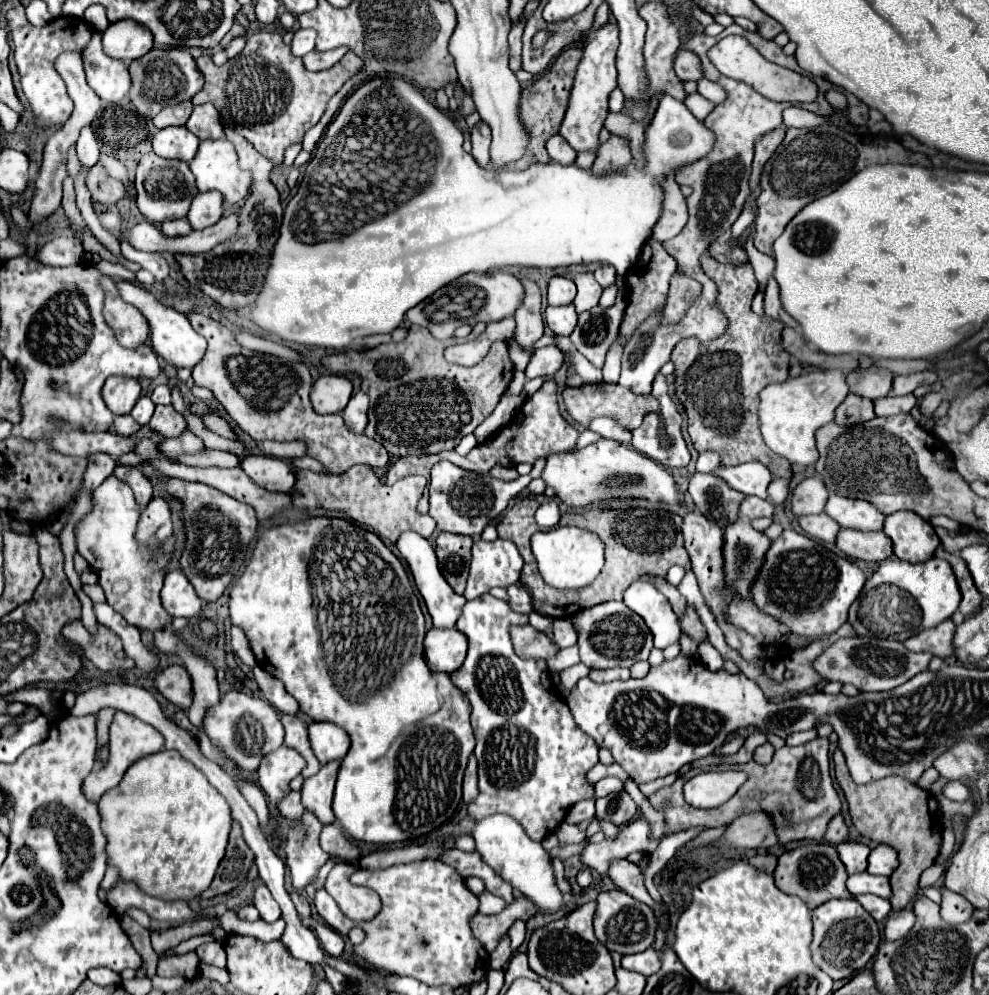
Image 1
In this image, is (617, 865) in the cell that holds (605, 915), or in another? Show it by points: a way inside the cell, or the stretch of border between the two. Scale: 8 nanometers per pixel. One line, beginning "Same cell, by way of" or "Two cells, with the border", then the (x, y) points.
Two cells, with the border (616, 887), (653, 908), (657, 921), (661, 924)

